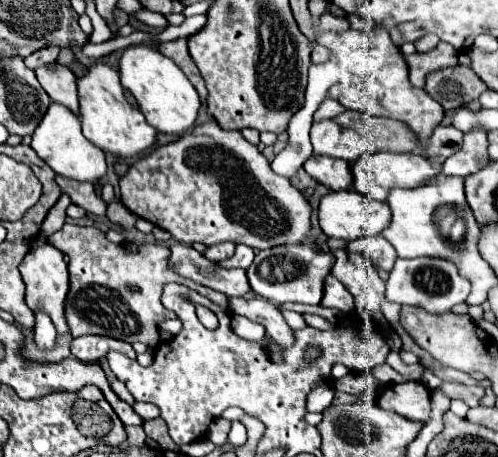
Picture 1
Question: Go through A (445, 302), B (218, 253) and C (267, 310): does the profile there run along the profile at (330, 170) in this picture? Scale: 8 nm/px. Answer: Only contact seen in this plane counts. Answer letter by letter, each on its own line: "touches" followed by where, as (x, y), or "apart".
A: apart
B: apart
C: apart

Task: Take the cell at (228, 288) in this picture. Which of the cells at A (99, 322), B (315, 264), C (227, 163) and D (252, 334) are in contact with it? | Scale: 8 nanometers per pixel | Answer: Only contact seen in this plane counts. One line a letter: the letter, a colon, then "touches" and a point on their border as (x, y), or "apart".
A: touches (190, 279)
B: touches (248, 279)
C: touches (184, 243)
D: apart

